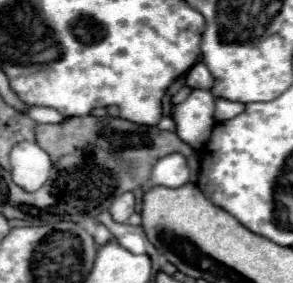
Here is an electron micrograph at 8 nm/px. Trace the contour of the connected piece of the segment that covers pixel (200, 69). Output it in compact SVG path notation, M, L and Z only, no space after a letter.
M196 63L188 73L186 73L186 81L192 89L212 89L214 85L214 79L208 71L208 67L204 63Z

